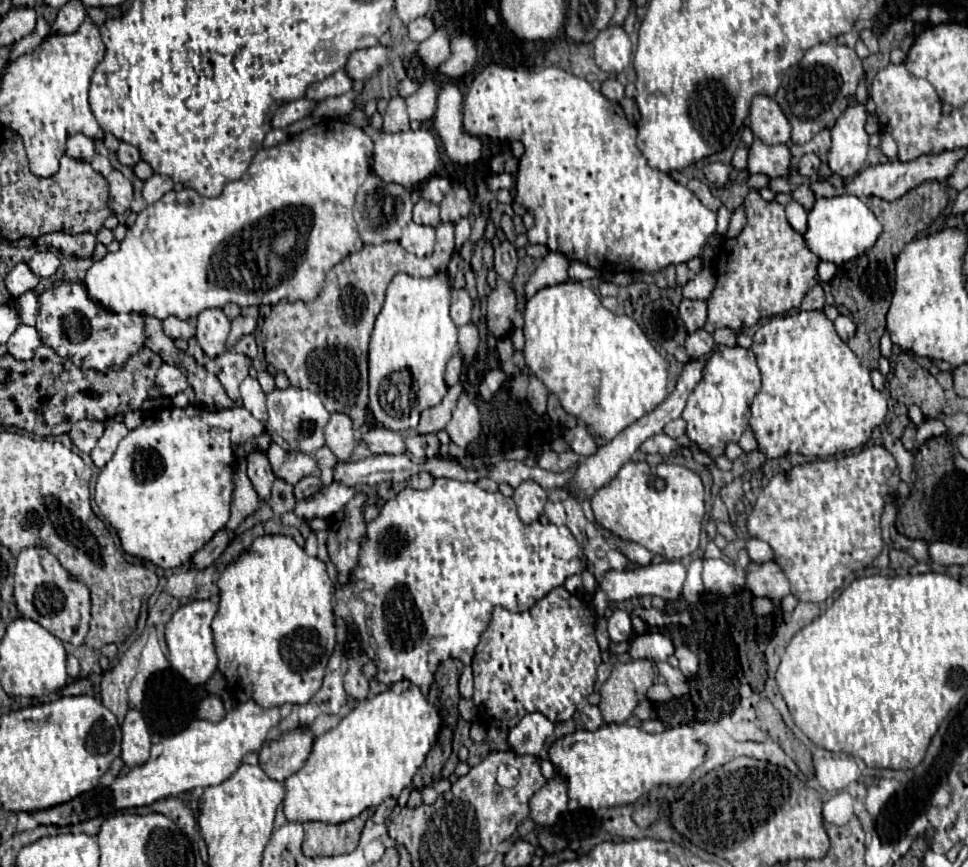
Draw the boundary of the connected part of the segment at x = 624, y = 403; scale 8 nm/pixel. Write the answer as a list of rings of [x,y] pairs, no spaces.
[[[562,282],[538,290],[524,308],[524,358],[530,372],[544,386],[558,394],[562,408],[584,420],[592,436],[612,440],[624,426],[654,410],[666,396],[666,360],[648,342],[638,324],[628,316],[618,316],[600,304],[600,298],[580,282]]]

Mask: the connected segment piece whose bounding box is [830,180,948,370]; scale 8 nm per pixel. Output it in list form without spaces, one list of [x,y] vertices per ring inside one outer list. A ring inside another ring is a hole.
[[[940,180],[922,182],[910,192],[906,192],[902,198],[892,200],[892,202],[876,198],[876,196],[868,198],[868,206],[876,214],[884,230],[870,250],[866,250],[860,258],[854,258],[852,262],[838,268],[838,274],[830,282],[830,286],[832,286],[836,304],[844,304],[850,308],[850,300],[854,300],[856,312],[852,312],[852,318],[858,322],[858,330],[856,330],[856,336],[848,340],[848,346],[856,356],[860,356],[862,364],[870,370],[876,368],[878,358],[880,358],[878,340],[884,334],[884,326],[886,326],[884,314],[890,306],[890,296],[894,290],[896,256],[900,254],[904,244],[908,244],[918,232],[922,232],[924,228],[932,224],[932,220],[946,208],[946,204],[948,204],[948,188]],[[874,276],[876,276],[876,284],[874,284]]]

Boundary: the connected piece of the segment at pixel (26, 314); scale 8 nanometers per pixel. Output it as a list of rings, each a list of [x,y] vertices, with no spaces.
[[[34,292],[22,294],[20,296],[20,318],[24,324],[28,326],[36,326],[36,316],[40,312],[40,304],[38,304],[38,296]]]

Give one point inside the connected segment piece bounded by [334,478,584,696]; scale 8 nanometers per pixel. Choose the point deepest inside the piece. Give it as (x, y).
(433, 564)

